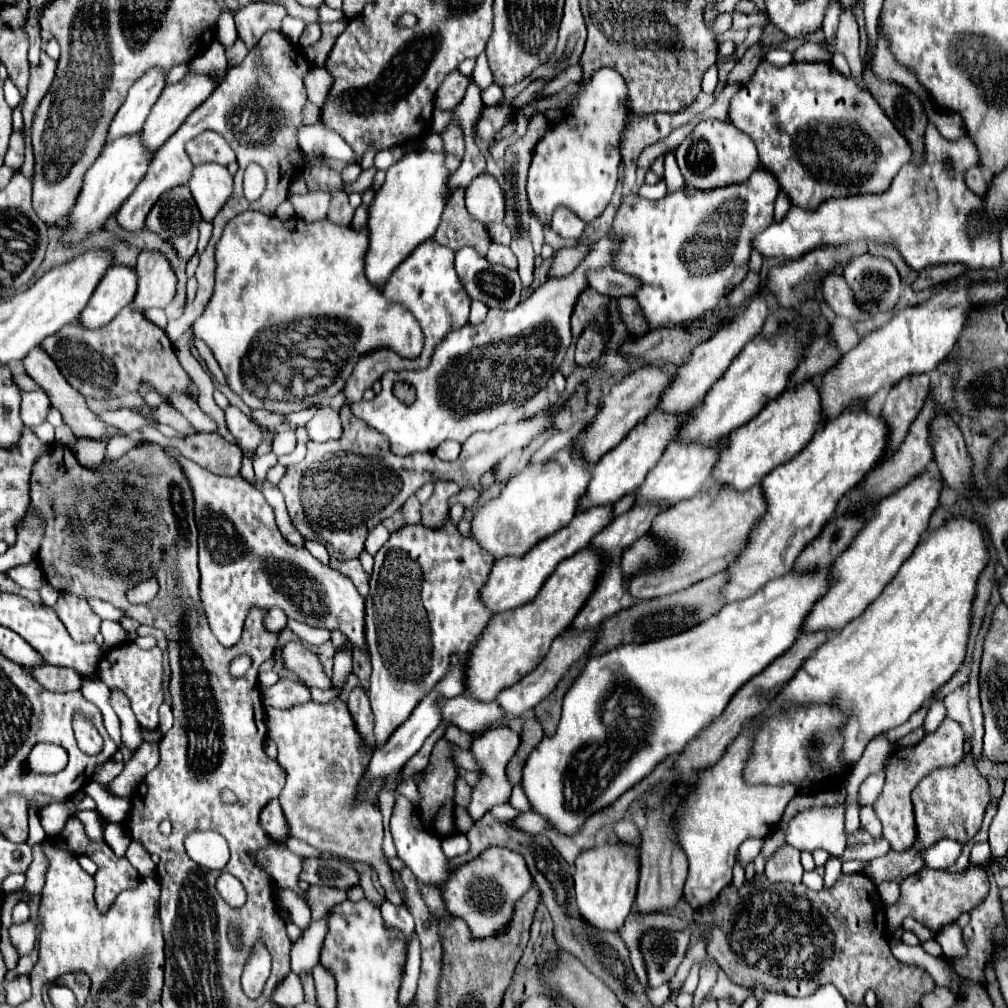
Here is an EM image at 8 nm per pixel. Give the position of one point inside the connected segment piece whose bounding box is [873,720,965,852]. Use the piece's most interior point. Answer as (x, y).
(944, 747)

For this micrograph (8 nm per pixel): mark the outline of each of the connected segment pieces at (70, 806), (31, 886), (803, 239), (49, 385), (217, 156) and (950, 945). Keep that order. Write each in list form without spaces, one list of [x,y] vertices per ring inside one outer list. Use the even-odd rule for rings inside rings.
[[[85,798],[81,802],[75,802],[75,800],[55,802],[55,804],[51,804],[47,810],[43,810],[39,814],[39,820],[41,820],[41,826],[47,832],[47,836],[55,836],[55,834],[59,834],[65,828],[65,822],[75,812],[85,810],[85,808],[95,808],[95,802],[91,798]]]
[[[39,846],[33,848],[33,862],[27,870],[27,880],[21,892],[25,894],[40,895],[45,883],[45,874],[47,871],[48,860],[43,856],[43,852],[39,850]]]
[[[929,122],[925,132],[925,152],[927,162],[921,168],[905,164],[893,178],[889,190],[881,194],[829,198],[829,202],[821,202],[817,210],[801,210],[801,206],[791,206],[781,220],[773,220],[773,224],[753,238],[753,250],[763,258],[783,256],[793,260],[823,244],[843,244],[861,238],[877,242],[895,240],[899,252],[913,270],[949,262],[961,262],[969,268],[999,268],[999,234],[979,234],[975,238],[965,234],[969,214],[983,208],[981,196],[973,194],[961,180],[965,168],[981,162],[975,142],[967,134],[959,140],[947,140],[941,136],[937,126]],[[947,158],[953,162],[951,174],[947,174],[943,168]]]
[[[41,344],[35,346],[35,348],[23,358],[23,364],[25,364],[27,374],[47,392],[47,396],[51,398],[53,408],[61,410],[61,414],[63,414],[63,418],[65,418],[65,424],[71,426],[71,430],[73,430],[73,434],[75,434],[77,440],[87,438],[87,440],[105,440],[105,442],[109,442],[113,436],[127,436],[127,434],[125,434],[123,430],[119,430],[119,428],[117,428],[115,434],[111,434],[111,436],[105,434],[105,430],[109,428],[109,424],[103,422],[103,420],[99,420],[97,414],[87,408],[85,398],[83,398],[75,388],[69,386],[69,382],[65,380],[65,376],[57,370],[57,364],[53,362],[53,358],[49,358],[49,354],[45,354],[45,350],[41,350]]]
[[[205,132],[205,134],[199,134],[197,138],[193,138],[187,144],[187,154],[193,164],[217,162],[217,164],[227,166],[229,162],[235,160],[235,152],[225,142],[225,138],[219,136],[217,132]]]
[[[949,924],[947,928],[943,928],[935,940],[941,944],[943,954],[957,958],[963,954],[963,942],[961,942],[961,928],[957,924]]]

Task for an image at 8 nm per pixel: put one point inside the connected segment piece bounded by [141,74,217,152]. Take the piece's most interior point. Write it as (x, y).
(178, 101)

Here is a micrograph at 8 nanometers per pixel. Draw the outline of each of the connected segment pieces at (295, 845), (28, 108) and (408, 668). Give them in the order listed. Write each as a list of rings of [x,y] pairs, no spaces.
[[[287,840],[287,846],[295,852],[295,854],[299,854],[299,856],[303,856],[303,858],[311,858],[311,856],[319,856],[319,852],[315,850],[315,848],[309,848],[307,844],[303,844],[303,842],[299,842],[299,840]]]
[[[41,52],[41,62],[39,66],[31,68],[31,78],[29,78],[29,92],[25,98],[25,106],[23,106],[23,120],[25,120],[25,128],[23,132],[27,134],[27,130],[31,130],[33,124],[33,114],[41,102],[41,98],[47,94],[47,90],[51,88],[51,82],[55,78],[55,70],[57,70],[57,60],[49,58],[45,52]]]
[[[445,518],[441,530],[419,532],[421,526],[403,526],[401,532],[393,532],[385,546],[375,554],[375,568],[369,580],[369,594],[365,598],[365,642],[371,658],[371,708],[375,716],[377,746],[409,718],[417,702],[437,686],[449,672],[449,656],[465,656],[471,642],[481,634],[489,618],[493,616],[481,602],[479,590],[487,580],[493,566],[493,556],[477,546],[473,538],[459,534],[455,522]]]

